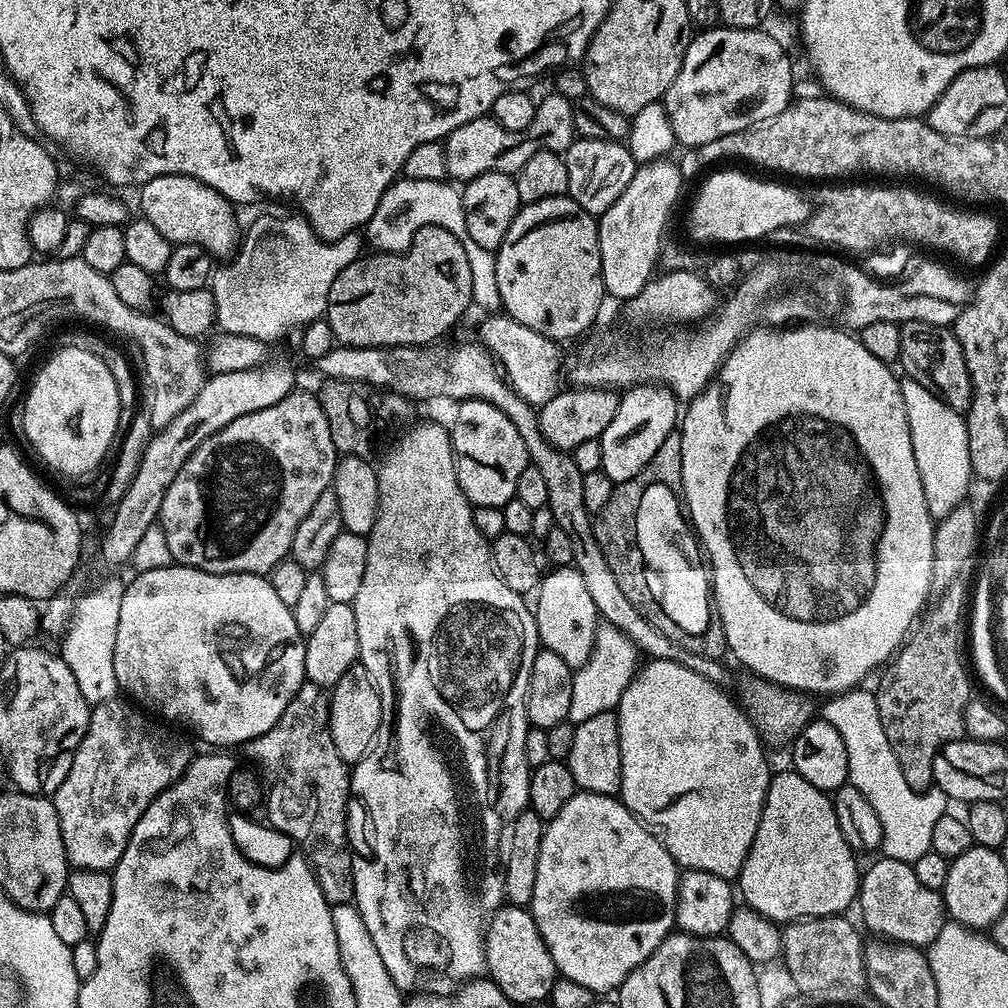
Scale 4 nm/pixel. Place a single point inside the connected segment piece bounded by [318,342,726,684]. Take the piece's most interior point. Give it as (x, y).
(456, 372)

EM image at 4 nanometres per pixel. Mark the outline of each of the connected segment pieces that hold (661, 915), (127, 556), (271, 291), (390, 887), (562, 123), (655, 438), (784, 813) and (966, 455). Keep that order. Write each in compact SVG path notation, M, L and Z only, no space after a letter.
M583 790L575 792L570 802L566 802L566 806L562 806L562 810L558 810L558 814L554 814L554 818L544 825L542 846L538 850L538 875L534 878L534 898L530 905L532 917L538 926L538 934L542 934L542 942L546 942L550 958L554 958L557 973L570 978L570 982L579 982L594 994L608 994L611 988L612 991L619 989L622 981L639 964L646 962L646 958L650 958L650 954L654 954L654 950L658 950L660 943L673 931L676 923L676 891L679 881L678 866L674 858L670 858L666 846L662 846L662 842L654 838L654 834L641 824L639 818L626 807L623 800L616 796L603 796Z
M263 362L254 368L238 370L234 373L218 373L209 375L204 385L198 390L194 402L174 418L166 427L153 435L152 441L142 454L142 462L138 462L138 470L134 474L134 482L130 482L130 490L122 494L122 502L114 506L116 512L112 516L112 525L104 536L104 554L112 564L125 564L131 561L134 546L138 546L142 534L157 523L162 506L162 498L166 498L166 490L174 478L178 478L178 470L202 446L206 438L213 436L222 426L234 422L234 418L242 418L242 414L254 414L254 410L266 410L266 406L274 406L274 402L282 402L294 390L296 376L288 364L270 364Z
M298 214L292 215L258 217L249 230L247 227L237 254L213 273L210 287L215 296L217 325L221 331L252 337L268 344L289 328L303 327L327 313L330 288L338 274L350 262L360 258L364 248L363 237L355 232L336 241L323 241L308 220Z
M424 424L421 428L412 428L388 453L384 456L384 465L379 465L376 477L378 478L378 514L370 534L366 537L368 549L366 550L366 574L362 574L362 586L358 586L358 594L352 600L352 609L354 610L354 619L358 621L358 657L359 663L363 664L365 670L370 674L370 678L376 683L376 688L380 692L380 701L382 702L382 722L376 735L376 743L368 750L367 756L357 760L350 772L350 788L359 789L363 796L367 797L368 804L372 804L372 815L375 816L376 825L379 830L379 857L376 866L366 866L365 868L358 862L352 865L352 877L354 878L354 890L356 891L354 903L356 908L362 914L362 922L366 922L366 930L370 930L370 938L374 938L374 946L378 946L378 955L382 957L382 963L386 970L390 970L390 978L402 990L412 990L416 984L416 975L419 974L420 968L433 968L436 972L445 972L448 976L453 976L456 982L467 982L473 978L480 978L485 975L486 965L484 962L484 933L486 925L493 912L505 903L504 899L504 877L501 869L498 867L498 860L492 857L492 851L496 847L501 847L502 833L506 828L506 821L525 811L528 808L528 778L530 769L526 762L526 734L530 727L528 722L528 683L530 682L530 670L534 666L534 658L538 649L541 647L540 635L536 629L536 618L531 607L524 605L525 597L519 592L510 590L506 582L496 573L496 568L492 564L492 545L490 541L482 534L478 534L478 526L474 526L472 517L473 505L469 504L466 494L458 486L456 477L456 457L452 455L452 437L449 429L440 424Z
M555 90L549 91L549 96L540 96L536 105L534 122L526 126L526 130L506 130L498 126L491 115L479 116L462 126L458 126L449 136L445 136L444 165L448 176L456 182L467 182L478 178L487 172L506 172L515 174L542 150L567 152L573 140L577 139L574 130L574 110L572 101L562 98Z
M637 384L621 395L618 414L614 414L610 426L606 426L606 430L599 439L602 446L600 466L612 479L613 485L634 478L634 474L642 471L650 462L650 458L654 458L654 454L658 454L658 446L662 446L662 442L666 442L666 438L677 427L678 408L676 412L676 407L678 407L676 395L662 384Z
M787 770L788 772L776 772L772 777L772 781L768 784L766 790L766 798L762 806L762 818L758 822L758 834L754 834L754 842L750 846L750 850L746 854L746 862L742 866L738 877L738 892L744 895L743 903L747 907L753 908L758 914L762 914L766 919L773 922L791 922L793 920L807 920L813 916L839 916L847 913L847 908L853 907L854 901L858 896L860 887L861 869L856 869L856 860L854 857L854 849L846 842L846 838L842 834L842 826L838 826L838 814L834 814L834 806L832 805L832 796L827 792L818 790L818 786L810 786L810 782L806 782L806 778L802 778L796 771Z
M901 379L900 389L906 402L906 418L910 422L914 458L918 462L926 506L933 518L949 516L955 508L965 503L968 483L974 480L965 417L955 412L944 397L936 395L918 382Z

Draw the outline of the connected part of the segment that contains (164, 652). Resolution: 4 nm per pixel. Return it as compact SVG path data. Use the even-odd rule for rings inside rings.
M173 563L169 567L158 570L136 572L133 577L132 581L130 579L127 581L122 594L122 606L118 610L118 634L114 642L114 678L119 691L125 697L135 701L141 709L147 710L149 713L157 712L157 714L152 714L157 717L165 716L165 718L160 717L165 721L173 720L173 722L168 721L173 725L181 724L181 726L176 725L181 729L189 728L194 735L201 736L208 744L243 746L249 740L266 734L266 730L270 730L270 726L274 726L274 722L278 722L278 718L282 718L282 710L286 710L286 706L306 680L304 675L304 663L306 662L304 641L306 638L300 633L294 622L292 609L286 606L286 602L278 599L278 593L275 592L274 586L270 586L267 575L255 572L218 574L217 572L203 572L200 568L185 568L183 564Z

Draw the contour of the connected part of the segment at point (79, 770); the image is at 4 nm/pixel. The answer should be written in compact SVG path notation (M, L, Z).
M124 698L107 700L89 711L88 729L74 754L74 762L70 762L70 774L66 774L62 786L58 786L54 793L58 826L62 830L62 842L69 865L73 869L85 868L98 872L115 869L126 850L128 839L132 837L134 826L140 821L144 811L152 805L154 798L158 798L158 794L165 792L175 780L180 779L180 775L194 759L194 751L179 736L179 731L147 718L152 719Z

